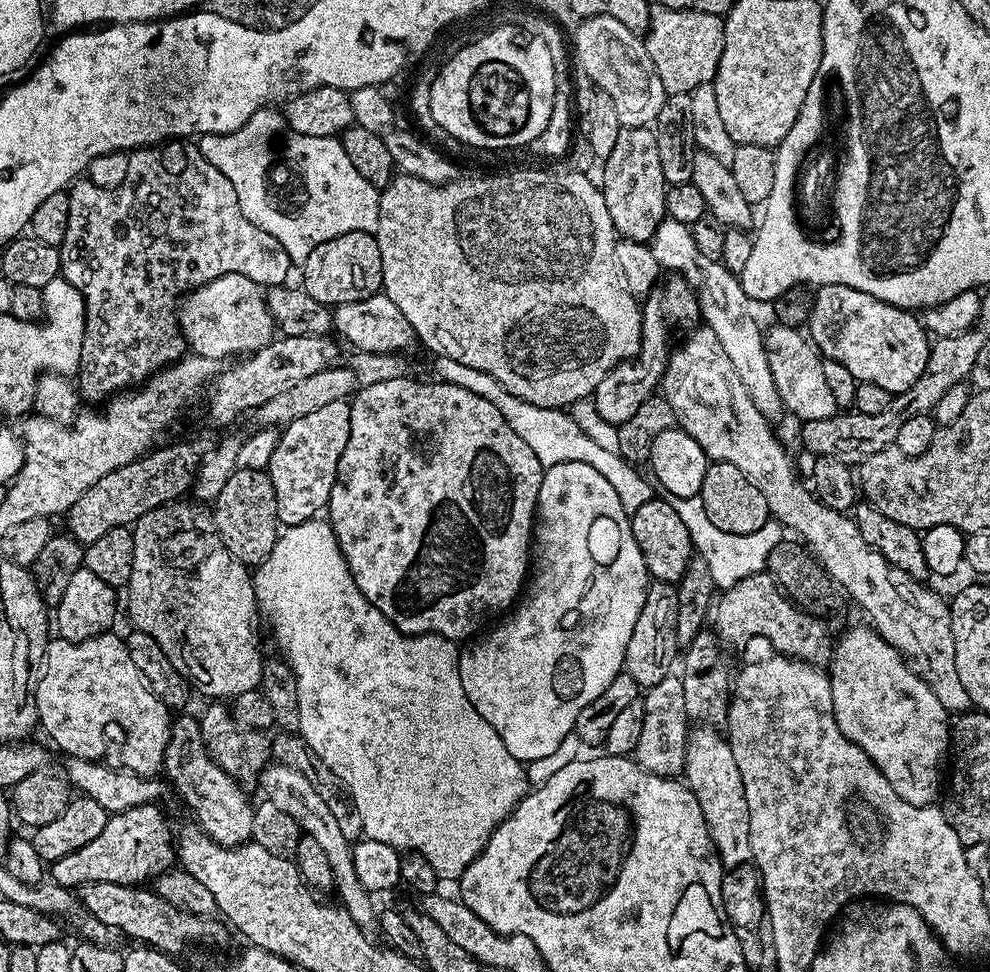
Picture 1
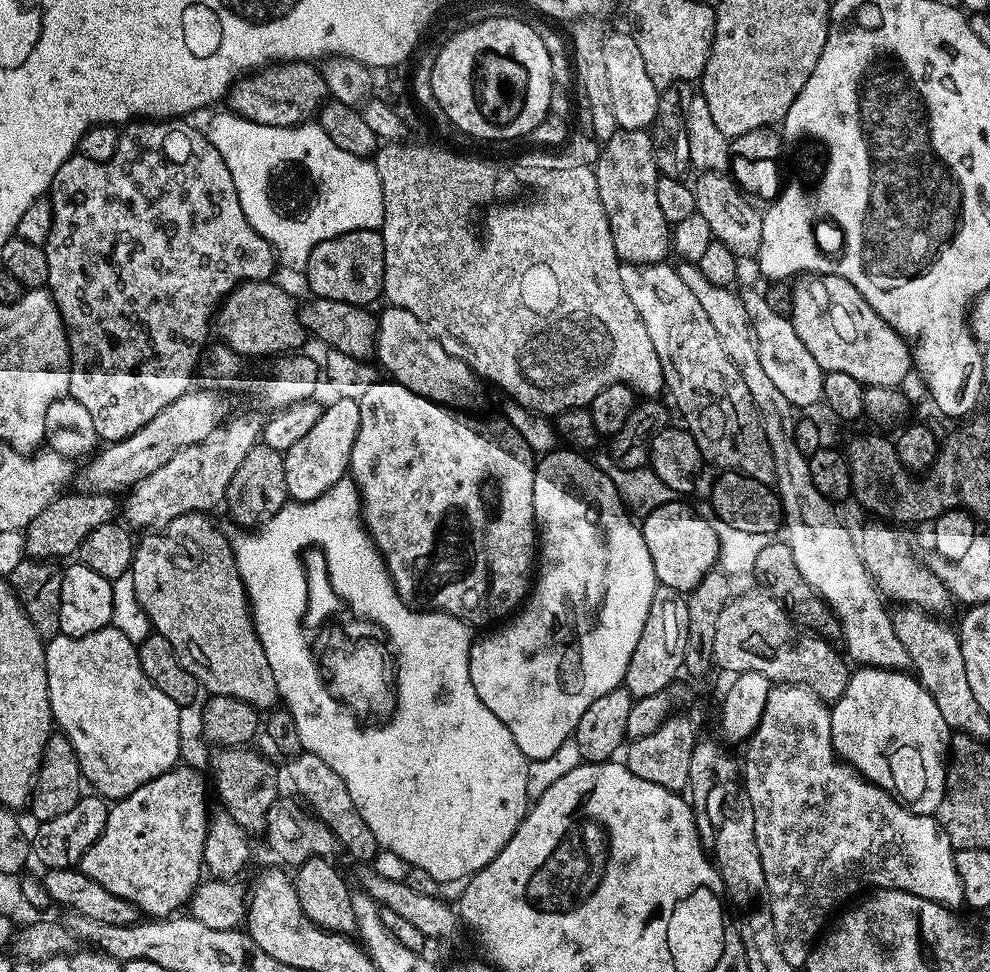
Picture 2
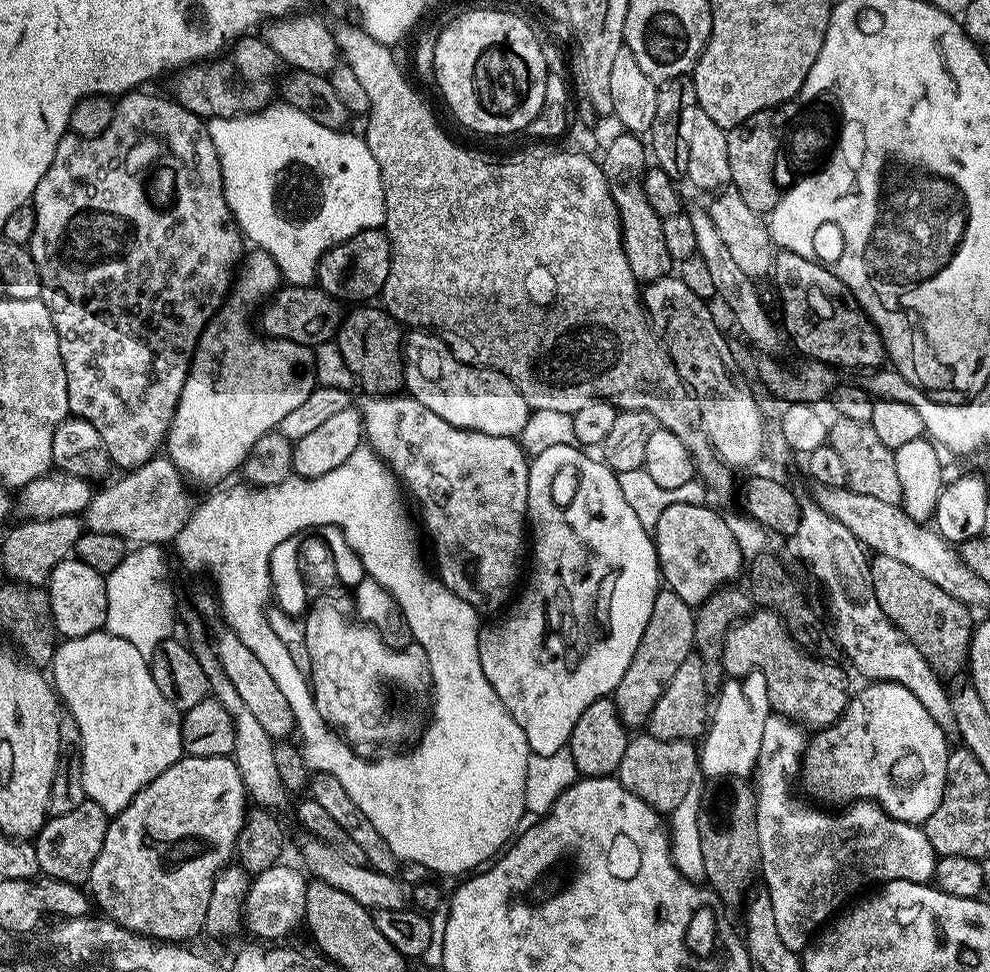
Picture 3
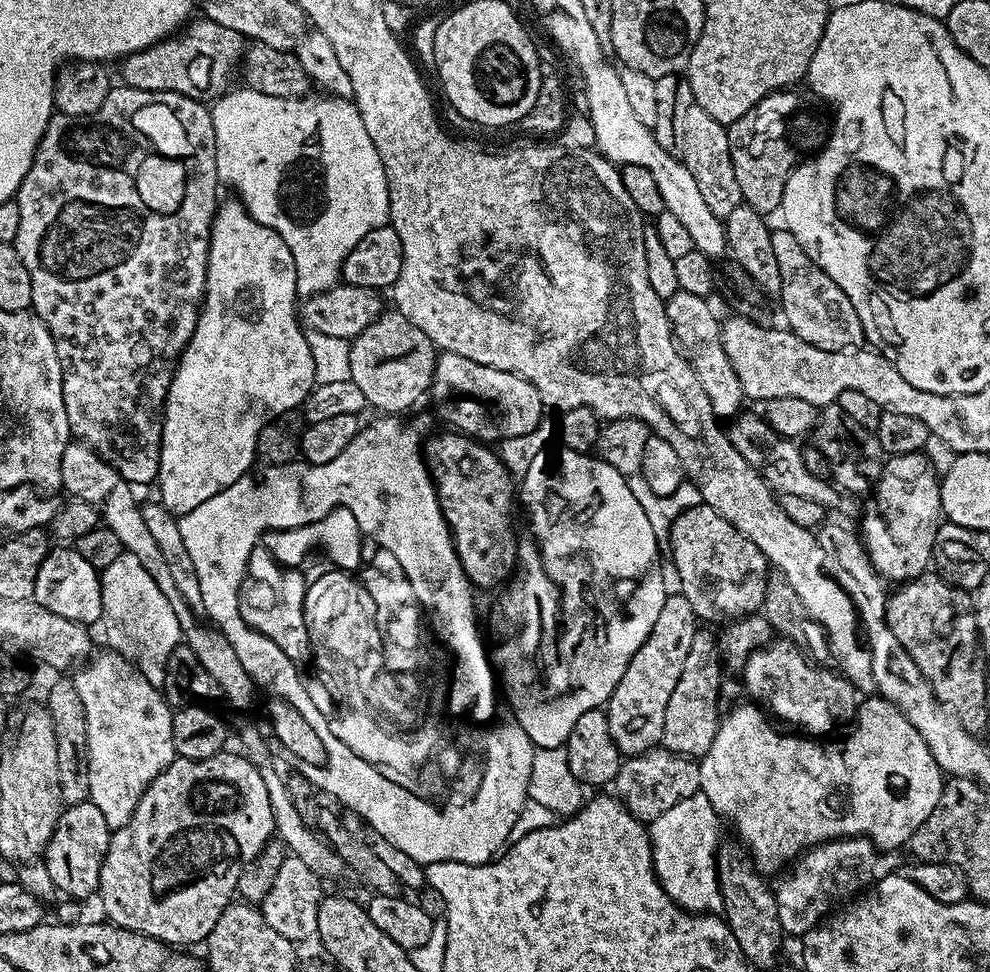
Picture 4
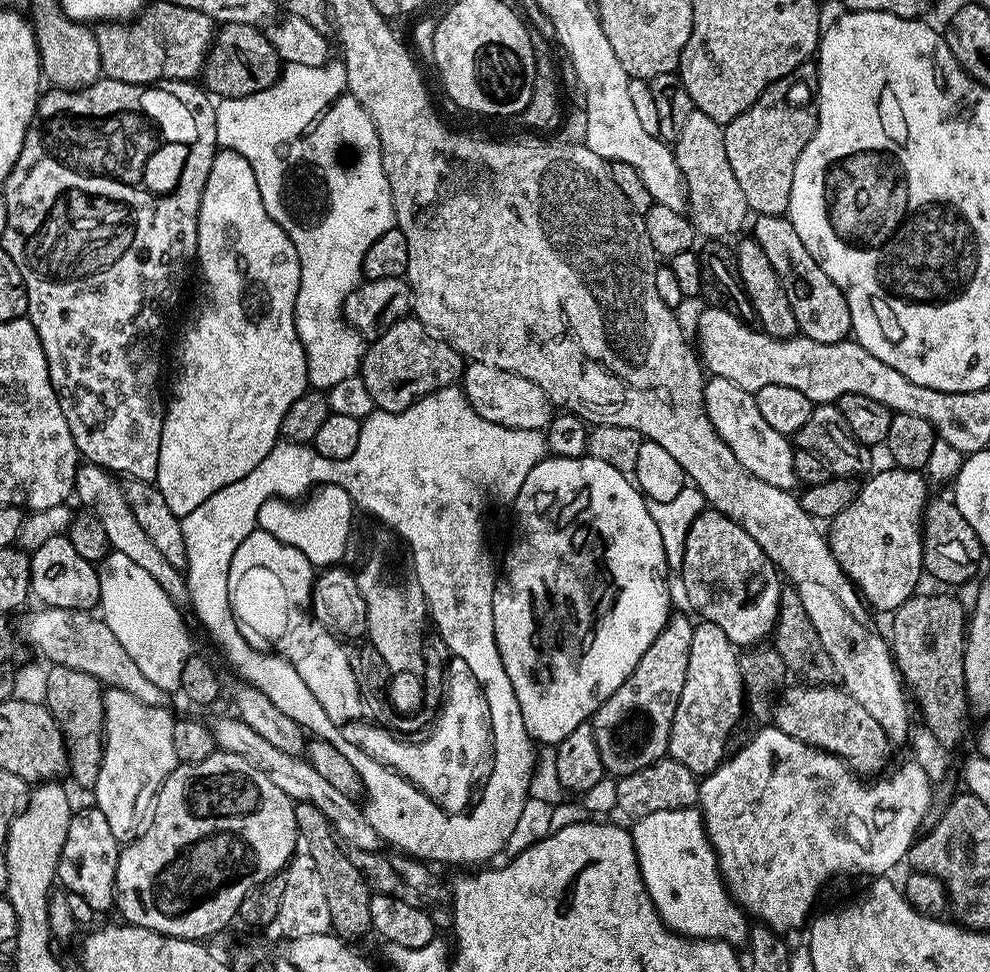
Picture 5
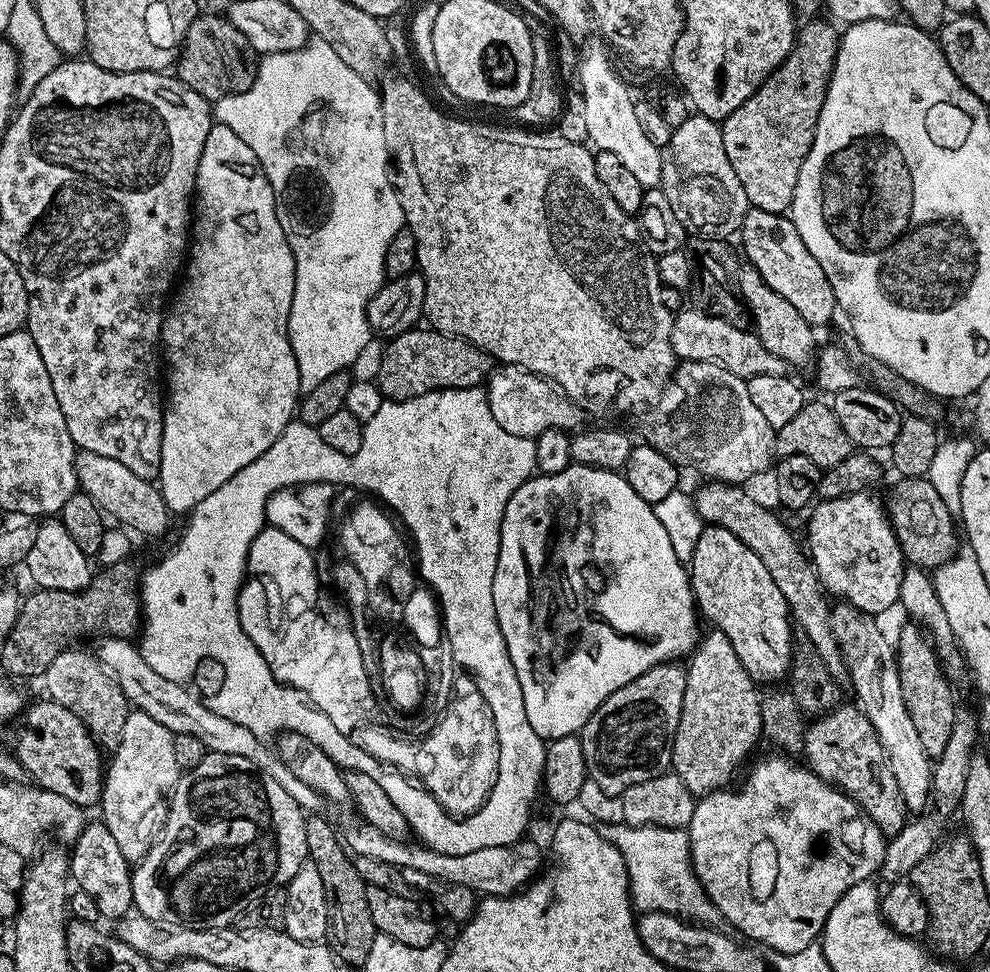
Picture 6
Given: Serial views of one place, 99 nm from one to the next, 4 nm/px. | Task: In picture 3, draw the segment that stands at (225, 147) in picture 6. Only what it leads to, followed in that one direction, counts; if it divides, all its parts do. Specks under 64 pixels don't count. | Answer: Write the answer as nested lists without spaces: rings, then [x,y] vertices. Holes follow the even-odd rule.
[[[259,250],[249,251],[223,308],[198,338],[198,346],[192,355],[192,365],[182,386],[166,441],[168,459],[176,463],[180,473],[193,485],[216,484],[226,479],[231,472],[239,473],[243,469],[244,459],[250,450],[254,450],[254,442],[258,442],[262,434],[279,429],[282,418],[286,418],[286,414],[296,409],[305,398],[310,398],[318,386],[313,349],[298,342],[265,338],[258,334],[253,321],[252,324],[248,321],[251,316],[253,319],[257,309],[281,284],[282,277],[274,258]]]

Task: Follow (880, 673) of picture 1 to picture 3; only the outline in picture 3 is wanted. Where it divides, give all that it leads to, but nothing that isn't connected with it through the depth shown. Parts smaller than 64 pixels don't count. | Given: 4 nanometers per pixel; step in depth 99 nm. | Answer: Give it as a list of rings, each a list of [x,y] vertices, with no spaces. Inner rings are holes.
[[[893,681],[863,686],[834,723],[807,741],[802,757],[804,786],[828,806],[871,800],[895,820],[923,825],[942,802],[949,737],[905,686]]]

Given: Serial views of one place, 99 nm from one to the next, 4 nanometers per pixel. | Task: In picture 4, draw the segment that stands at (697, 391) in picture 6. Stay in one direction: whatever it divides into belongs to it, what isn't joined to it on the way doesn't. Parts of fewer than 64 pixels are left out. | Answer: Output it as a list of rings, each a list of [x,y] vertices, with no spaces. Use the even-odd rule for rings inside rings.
[[[745,411],[737,415],[731,421],[732,428],[727,429],[730,442],[754,470],[760,472],[760,476],[769,484],[772,491],[777,494],[794,494],[798,498],[810,498],[810,502],[818,502],[825,510],[832,510],[840,504],[842,492],[835,483],[818,478],[806,470],[806,462],[802,462],[802,451],[795,439],[780,436],[768,425],[765,417]],[[745,415],[745,416],[744,416]],[[833,484],[833,485],[832,485]]]

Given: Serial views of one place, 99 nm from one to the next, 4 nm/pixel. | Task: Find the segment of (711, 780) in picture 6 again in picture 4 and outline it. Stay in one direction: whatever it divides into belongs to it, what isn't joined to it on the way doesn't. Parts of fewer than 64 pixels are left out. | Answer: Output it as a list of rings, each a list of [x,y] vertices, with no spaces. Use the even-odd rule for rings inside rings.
[[[697,630],[690,654],[686,654],[686,662],[682,665],[682,678],[678,678],[678,686],[674,686],[674,694],[666,706],[666,723],[662,726],[660,739],[663,747],[693,758],[708,753],[722,719],[720,704],[716,701],[716,691],[720,688],[720,668],[722,661],[717,633]]]

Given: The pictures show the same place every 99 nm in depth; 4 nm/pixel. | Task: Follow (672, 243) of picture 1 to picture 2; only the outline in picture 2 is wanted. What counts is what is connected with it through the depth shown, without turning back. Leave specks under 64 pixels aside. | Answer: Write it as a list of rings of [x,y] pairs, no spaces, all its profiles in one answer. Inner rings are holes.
[[[684,262],[679,265],[678,271],[682,282],[686,282],[694,298],[698,298],[702,310],[706,310],[706,318],[710,318],[726,354],[730,354],[730,362],[738,366],[738,374],[742,374],[742,382],[746,382],[746,390],[750,390],[750,398],[774,458],[774,491],[780,497],[782,528],[788,531],[786,542],[790,546],[790,554],[794,554],[794,563],[798,565],[802,578],[810,582],[811,588],[826,601],[838,618],[847,657],[860,666],[892,671],[907,669],[911,665],[909,652],[895,634],[891,613],[885,610],[883,597],[862,562],[857,537],[848,533],[847,526],[832,509],[835,508],[833,501],[818,494],[818,486],[814,486],[814,478],[810,478],[808,457],[798,450],[795,442],[798,409],[766,375],[766,369],[758,358],[758,346],[752,339],[752,327],[743,299],[735,296],[731,287],[723,288],[710,282],[697,265]]]

